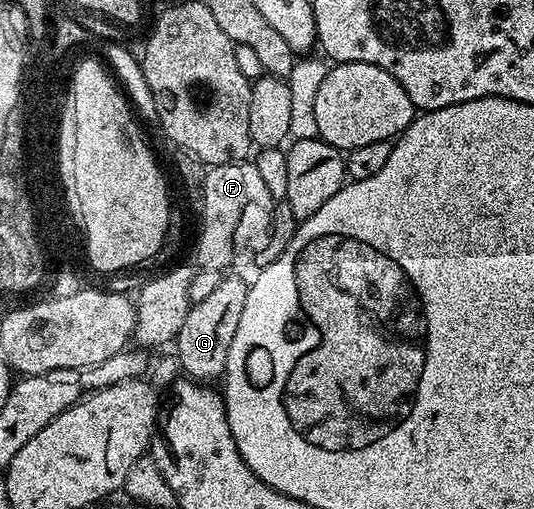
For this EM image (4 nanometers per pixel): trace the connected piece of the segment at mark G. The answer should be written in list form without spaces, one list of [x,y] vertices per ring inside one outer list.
[[[228,275],[201,302],[192,304],[187,311],[185,326],[177,333],[173,349],[179,355],[179,364],[186,375],[196,382],[215,382],[227,370],[229,346],[233,346],[233,334],[237,334],[237,322],[241,322],[241,310],[245,310],[248,285],[235,276]]]

